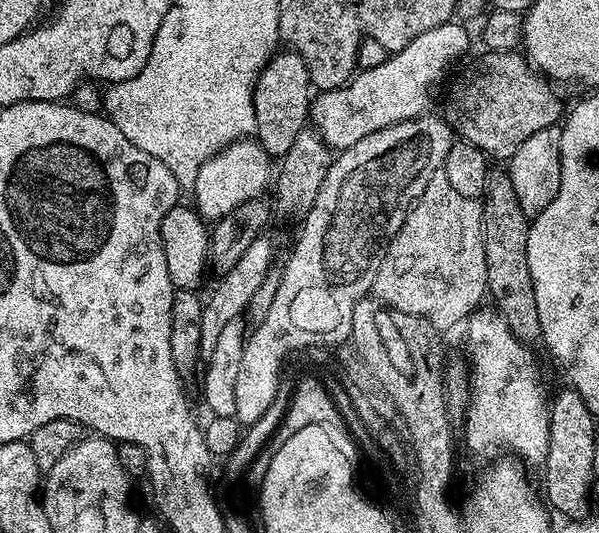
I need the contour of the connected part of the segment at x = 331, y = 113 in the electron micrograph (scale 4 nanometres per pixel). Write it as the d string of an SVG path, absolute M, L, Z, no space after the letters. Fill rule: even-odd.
M448 21L442 26L434 27L418 38L414 38L402 50L389 55L388 60L372 69L361 69L347 84L341 88L333 88L328 92L319 93L311 101L309 115L311 123L324 143L335 151L341 152L354 143L360 142L369 134L386 126L397 125L398 122L412 120L425 115L431 108L450 68L454 62L468 51L468 34L465 25Z

